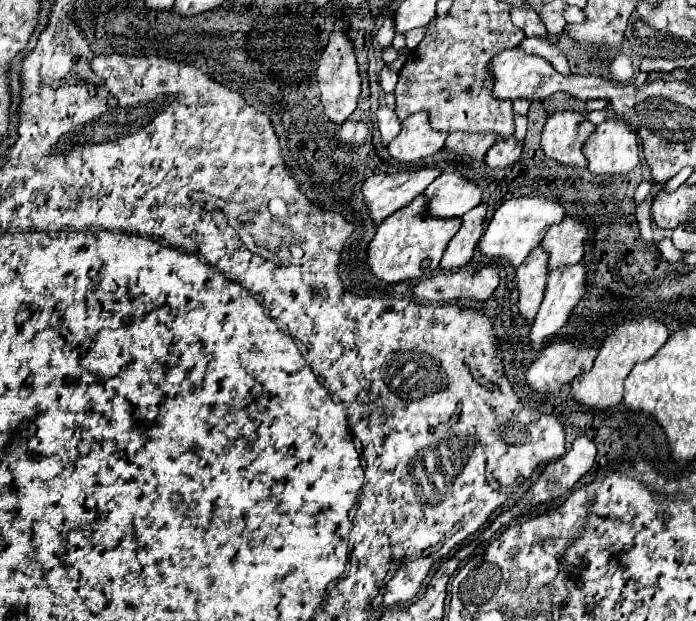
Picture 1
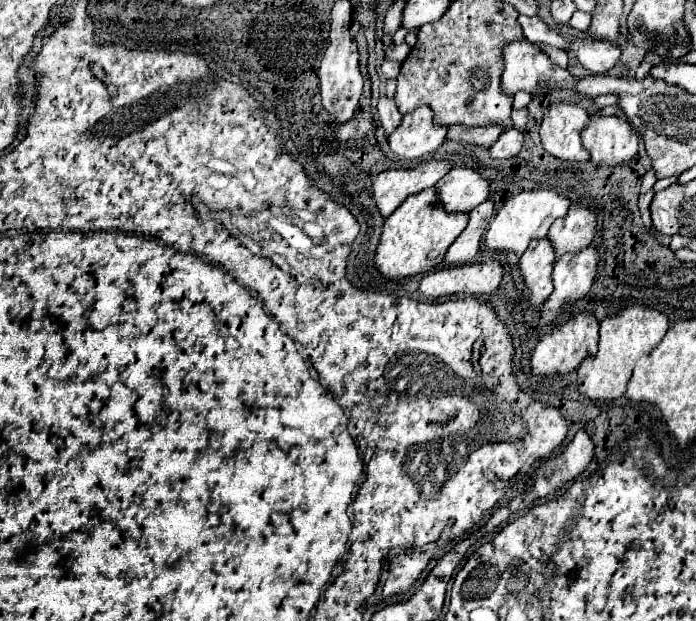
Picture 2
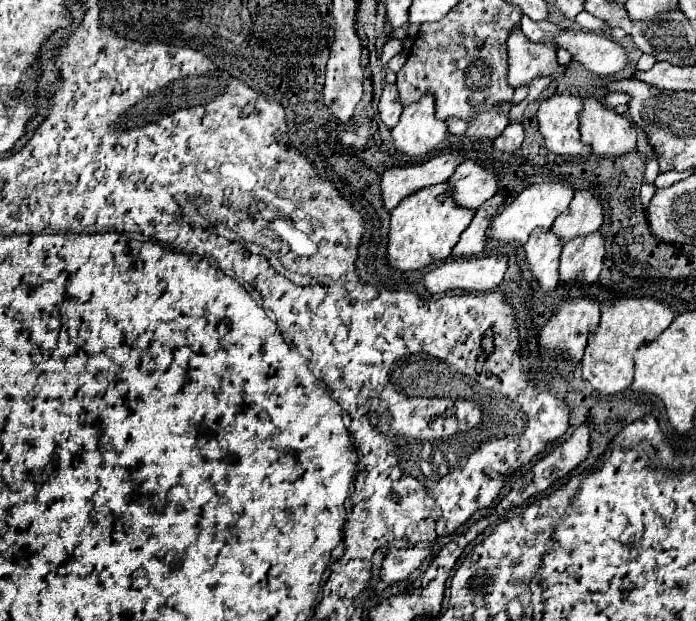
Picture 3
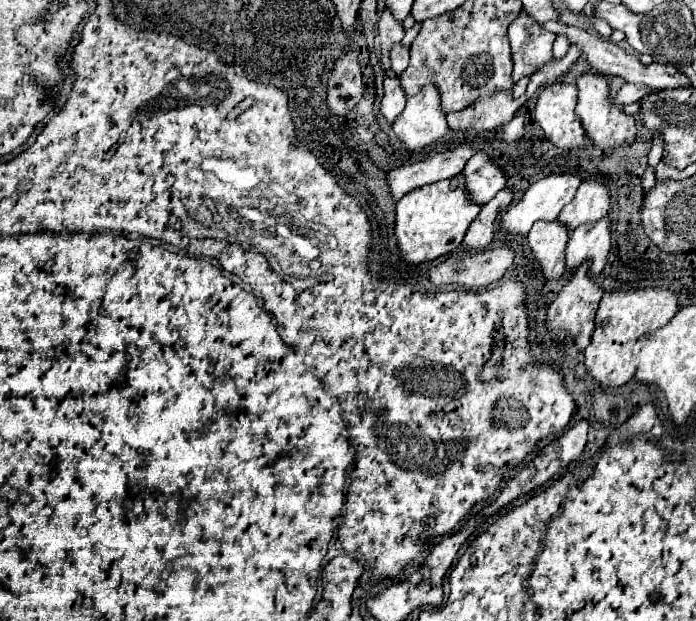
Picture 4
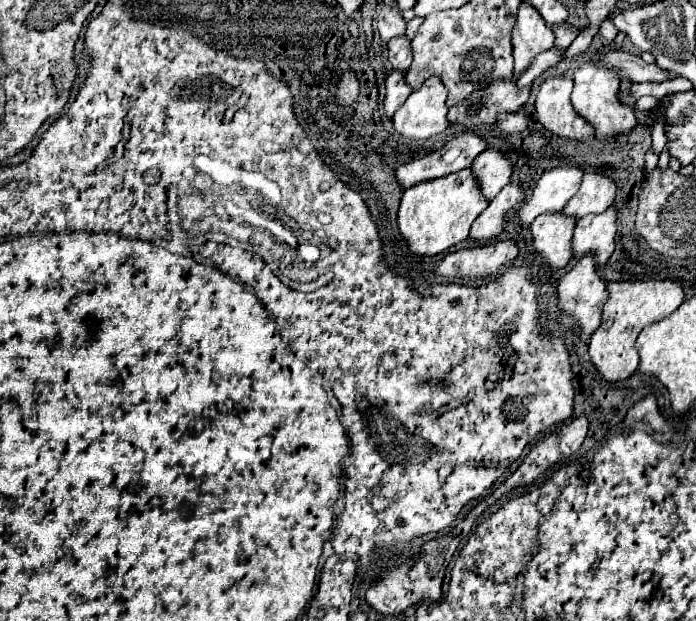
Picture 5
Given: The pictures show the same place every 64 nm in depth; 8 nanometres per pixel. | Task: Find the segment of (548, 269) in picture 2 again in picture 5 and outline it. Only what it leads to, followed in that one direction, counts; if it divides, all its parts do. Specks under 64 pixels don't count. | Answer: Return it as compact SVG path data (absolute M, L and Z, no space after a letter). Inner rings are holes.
M544 214L538 216L530 226L534 250L554 270L564 268L572 258L570 244L572 244L574 224L576 220L564 214Z

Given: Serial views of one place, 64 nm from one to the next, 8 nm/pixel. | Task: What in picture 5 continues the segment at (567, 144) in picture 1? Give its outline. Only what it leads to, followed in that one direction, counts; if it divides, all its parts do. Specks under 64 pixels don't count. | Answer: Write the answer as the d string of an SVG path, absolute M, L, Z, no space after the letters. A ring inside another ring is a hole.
M570 76L546 78L536 96L536 118L550 134L562 140L586 142L594 138L594 128L574 112L570 102L572 86Z

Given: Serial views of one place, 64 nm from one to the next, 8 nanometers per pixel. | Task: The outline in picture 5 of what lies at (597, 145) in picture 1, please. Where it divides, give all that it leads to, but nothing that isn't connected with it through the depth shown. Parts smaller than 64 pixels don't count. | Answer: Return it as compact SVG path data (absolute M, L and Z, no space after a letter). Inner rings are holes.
M586 62L580 68L576 68L572 106L584 120L588 120L594 126L598 140L618 138L622 134L632 132L638 124L632 108L624 106L616 94L618 94L618 74L616 72L602 68L600 64L594 64L594 62Z

